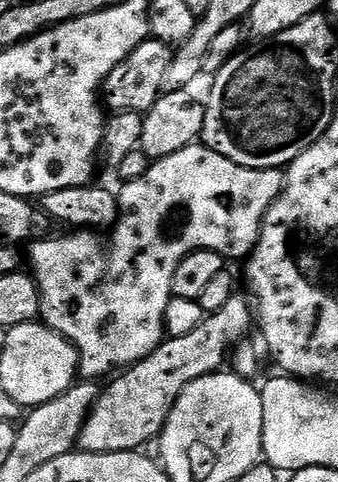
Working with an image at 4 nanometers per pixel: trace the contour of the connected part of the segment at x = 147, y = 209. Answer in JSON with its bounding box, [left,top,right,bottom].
[30,144,285,380]

